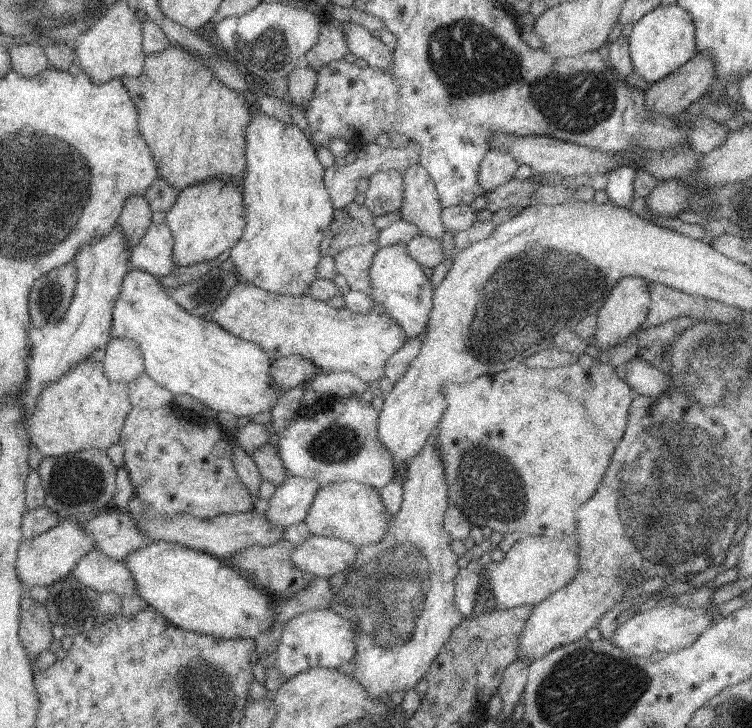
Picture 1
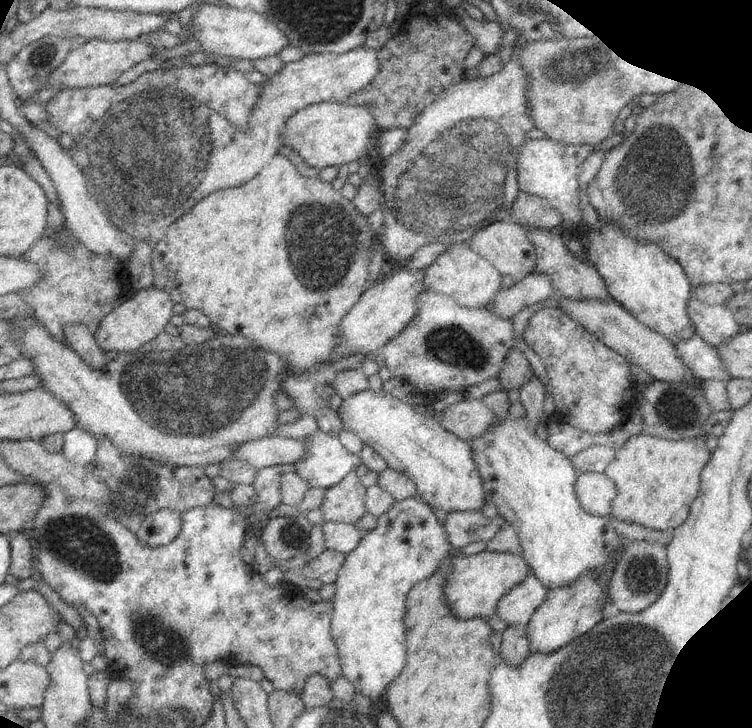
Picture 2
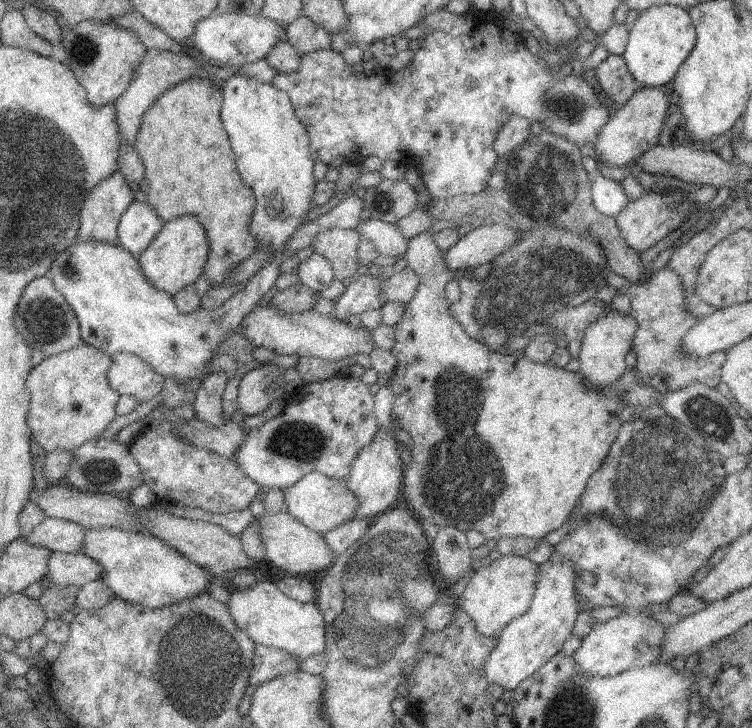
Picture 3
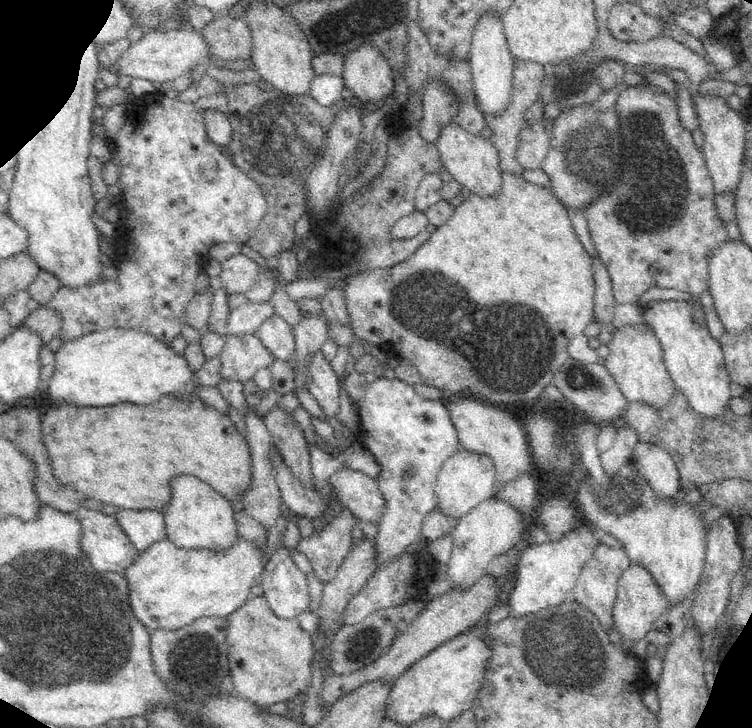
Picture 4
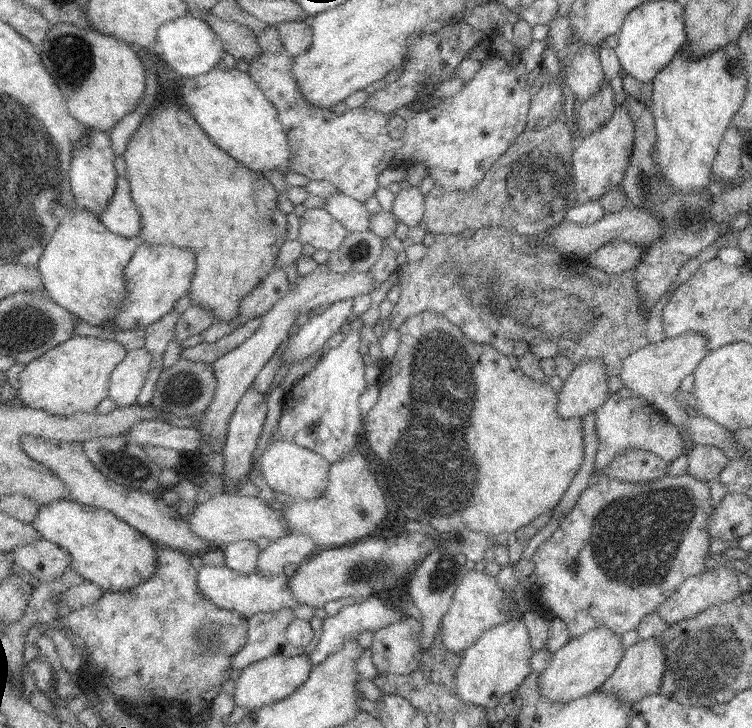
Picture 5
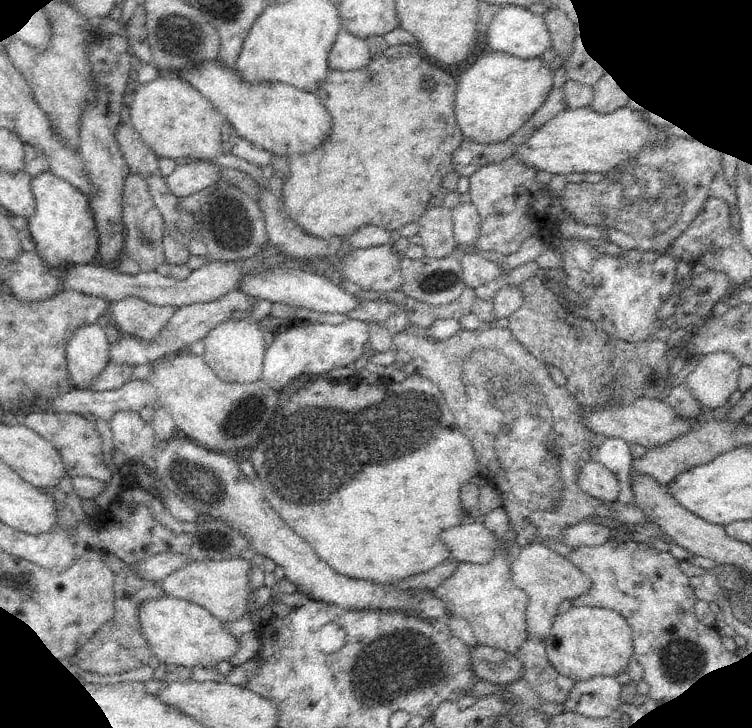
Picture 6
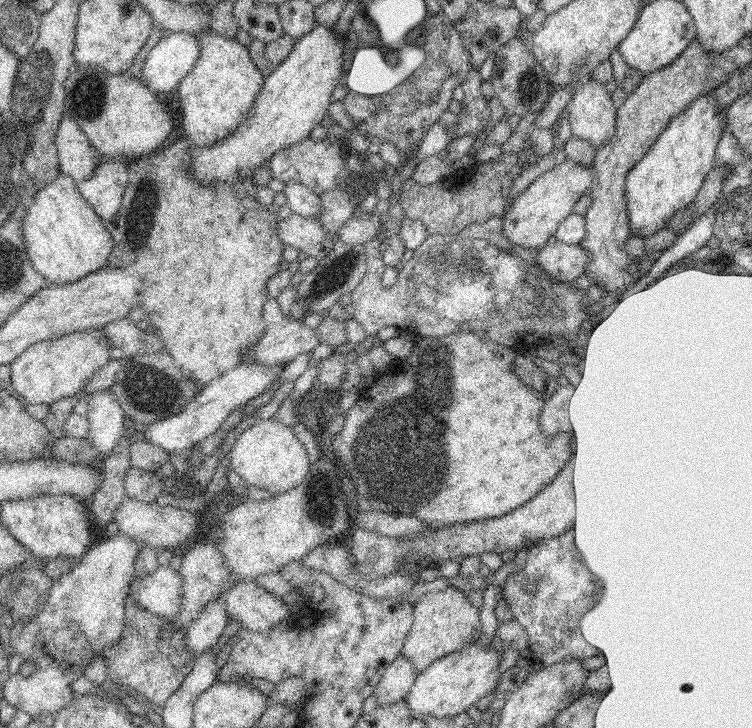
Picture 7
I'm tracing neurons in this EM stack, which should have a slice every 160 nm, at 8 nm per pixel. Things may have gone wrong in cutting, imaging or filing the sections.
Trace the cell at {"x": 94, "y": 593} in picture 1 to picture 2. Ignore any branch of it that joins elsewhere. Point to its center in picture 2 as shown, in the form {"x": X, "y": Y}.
{"x": 747, "y": 306}

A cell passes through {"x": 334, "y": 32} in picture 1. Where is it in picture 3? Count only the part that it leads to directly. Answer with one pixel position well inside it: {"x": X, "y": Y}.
{"x": 308, "y": 37}

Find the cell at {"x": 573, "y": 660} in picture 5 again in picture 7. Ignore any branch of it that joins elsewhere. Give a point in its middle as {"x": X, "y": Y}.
{"x": 535, "y": 705}

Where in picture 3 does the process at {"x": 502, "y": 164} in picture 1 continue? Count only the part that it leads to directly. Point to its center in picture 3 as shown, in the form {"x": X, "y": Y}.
{"x": 518, "y": 129}

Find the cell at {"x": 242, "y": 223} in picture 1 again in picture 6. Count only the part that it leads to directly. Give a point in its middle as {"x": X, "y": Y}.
{"x": 281, "y": 120}

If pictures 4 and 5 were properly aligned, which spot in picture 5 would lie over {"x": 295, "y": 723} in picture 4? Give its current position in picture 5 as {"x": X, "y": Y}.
{"x": 20, "y": 435}

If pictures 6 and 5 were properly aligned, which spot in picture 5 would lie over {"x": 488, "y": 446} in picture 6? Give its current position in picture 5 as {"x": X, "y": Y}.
{"x": 495, "y": 323}

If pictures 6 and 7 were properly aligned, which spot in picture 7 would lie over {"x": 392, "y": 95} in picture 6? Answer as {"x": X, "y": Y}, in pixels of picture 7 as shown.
{"x": 171, "y": 192}

